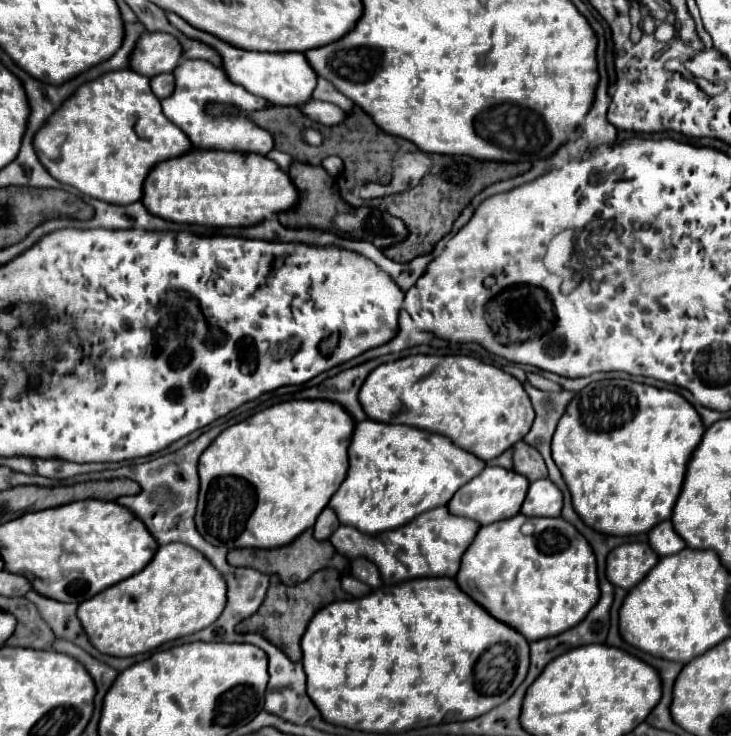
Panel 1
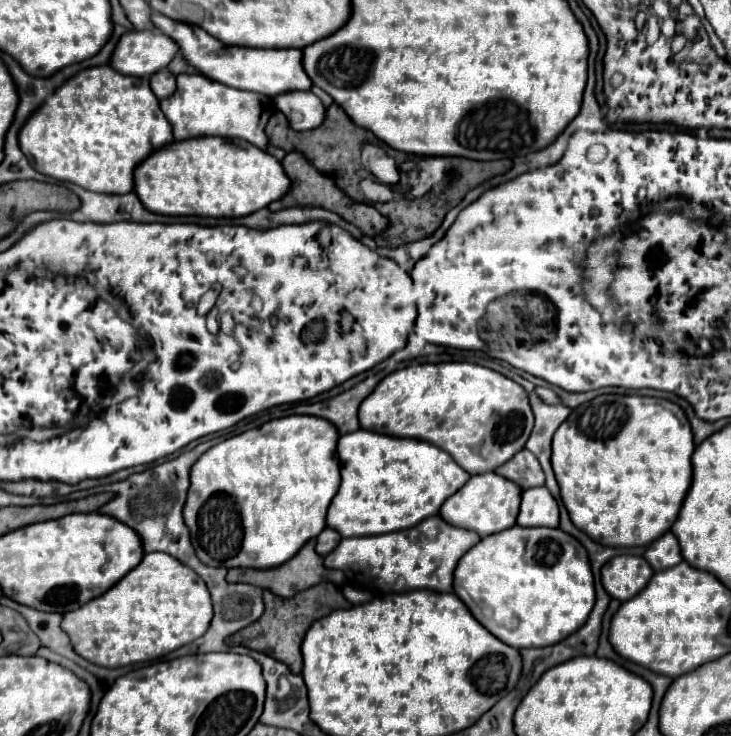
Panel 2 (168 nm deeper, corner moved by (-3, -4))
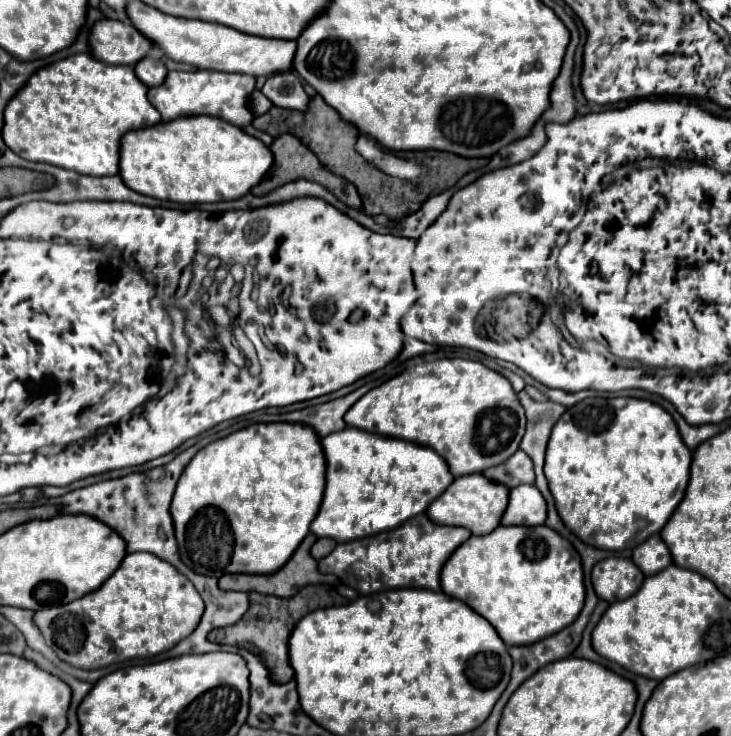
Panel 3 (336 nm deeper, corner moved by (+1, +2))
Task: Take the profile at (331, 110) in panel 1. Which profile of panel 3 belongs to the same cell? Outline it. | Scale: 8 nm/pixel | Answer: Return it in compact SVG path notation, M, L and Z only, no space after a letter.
M291 72L273 74L271 78L267 78L261 92L275 106L281 106L281 108L287 108L287 110L305 112L307 106L309 106L309 96L305 94L299 78L295 74L291 74Z

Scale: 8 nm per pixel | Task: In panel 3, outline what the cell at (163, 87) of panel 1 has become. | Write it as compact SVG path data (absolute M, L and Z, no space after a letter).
M147 56L135 66L135 74L145 86L155 88L155 86L161 86L163 80L167 78L167 68L161 60L155 60L153 56Z

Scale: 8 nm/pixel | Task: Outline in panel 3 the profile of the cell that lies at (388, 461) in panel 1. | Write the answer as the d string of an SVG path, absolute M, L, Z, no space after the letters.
M347 428L325 436L321 446L327 458L327 488L311 532L315 536L331 536L337 542L397 528L411 516L425 512L453 482L447 462L435 450L401 438Z

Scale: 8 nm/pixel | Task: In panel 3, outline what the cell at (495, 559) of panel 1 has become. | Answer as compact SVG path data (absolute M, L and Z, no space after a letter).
M497 526L483 536L471 536L443 566L443 592L465 602L491 622L507 646L535 644L579 616L585 602L581 556L559 532L543 526Z

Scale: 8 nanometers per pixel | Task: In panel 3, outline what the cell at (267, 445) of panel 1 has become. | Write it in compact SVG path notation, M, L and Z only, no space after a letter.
M293 422L251 424L201 448L185 466L173 494L171 514L181 560L195 572L219 578L225 572L277 572L303 542L325 492L327 462L313 428Z

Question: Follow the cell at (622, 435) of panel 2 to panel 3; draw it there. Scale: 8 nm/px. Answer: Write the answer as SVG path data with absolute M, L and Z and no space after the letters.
M585 398L557 420L545 456L545 476L559 516L585 544L603 550L635 548L647 536L661 532L689 482L691 450L681 440L673 416L659 404L641 398Z

